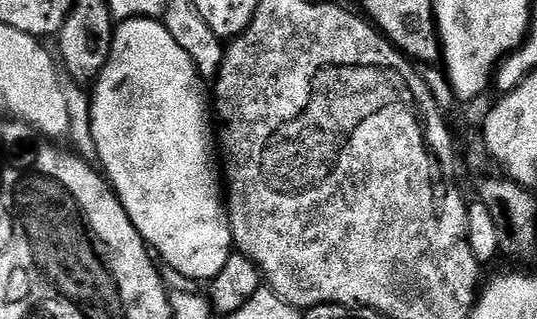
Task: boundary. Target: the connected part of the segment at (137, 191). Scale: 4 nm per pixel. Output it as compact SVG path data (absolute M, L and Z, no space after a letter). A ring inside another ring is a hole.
M133 17L131 20L122 21L116 27L115 37L111 43L111 53L101 70L101 74L93 81L95 93L92 91L89 99L91 117L93 118L93 142L97 142L99 164L111 187L114 188L116 196L119 197L119 201L123 203L123 209L129 214L133 226L143 235L146 244L154 249L158 259L164 265L167 263L177 275L184 276L187 280L209 282L217 274L221 274L221 266L225 266L225 262L231 256L233 245L231 242L231 223L227 217L227 205L225 203L225 188L221 183L221 172L217 167L217 148L213 143L213 120L209 115L208 97L207 100L203 97L202 86L204 87L199 72L193 66L193 58L189 58L189 54L185 54L185 50L181 50L181 46L173 39L173 34L169 34L169 30L163 25L162 19Z

